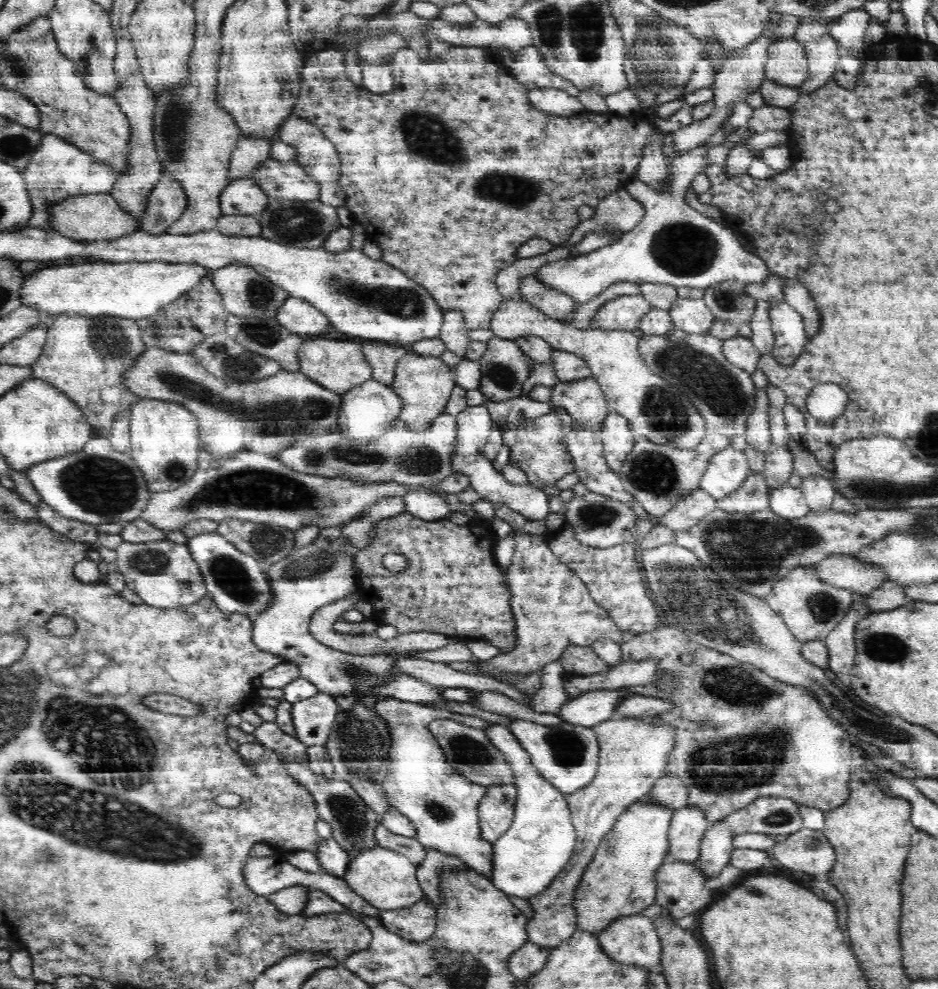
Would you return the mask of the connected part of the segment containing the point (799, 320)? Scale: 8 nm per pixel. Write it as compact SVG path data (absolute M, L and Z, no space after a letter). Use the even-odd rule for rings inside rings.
M770 301L772 308L771 324L775 337L775 346L770 352L771 358L778 361L779 366L790 367L802 354L808 342L805 323L800 312L792 308L786 301Z

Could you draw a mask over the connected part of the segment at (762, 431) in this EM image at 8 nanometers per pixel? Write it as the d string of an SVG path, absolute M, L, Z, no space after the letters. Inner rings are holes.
M755 388L754 400L751 414L747 417L745 434L748 444L757 445L757 448L766 455L772 443L767 391L761 388Z

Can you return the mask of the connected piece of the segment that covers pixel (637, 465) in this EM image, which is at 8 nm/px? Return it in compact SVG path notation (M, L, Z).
M707 432L703 440L700 440L696 448L680 449L668 444L656 444L644 436L634 434L634 445L622 468L618 472L626 492L634 496L653 516L661 517L667 513L680 497L698 489L706 466L714 454L718 454L722 448L732 443L724 433Z

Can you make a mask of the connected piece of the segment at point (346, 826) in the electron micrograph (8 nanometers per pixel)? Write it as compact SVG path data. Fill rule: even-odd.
M274 752L278 761L282 763L282 768L290 778L298 782L299 786L306 787L310 792L311 798L314 799L316 810L318 811L321 822L330 827L330 838L333 838L343 850L350 855L350 858L357 858L358 854L372 850L378 846L374 836L376 826L381 823L378 814L358 796L353 785L345 780L338 778L327 779L326 777L314 774L310 767L301 763L294 763L284 760L282 753Z

